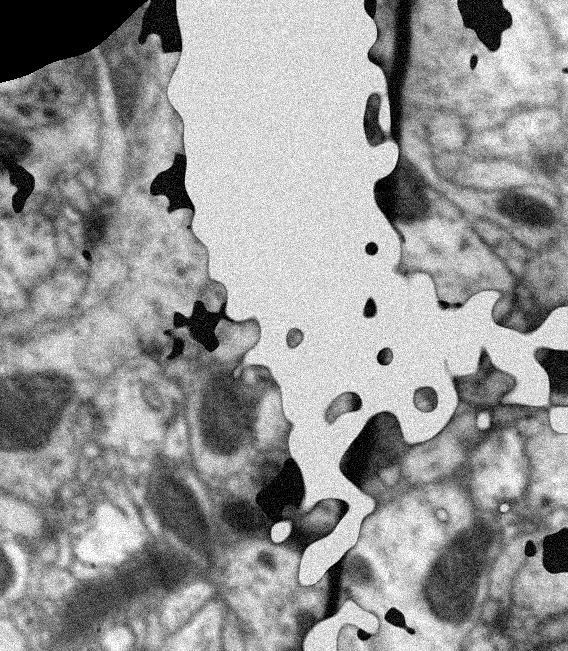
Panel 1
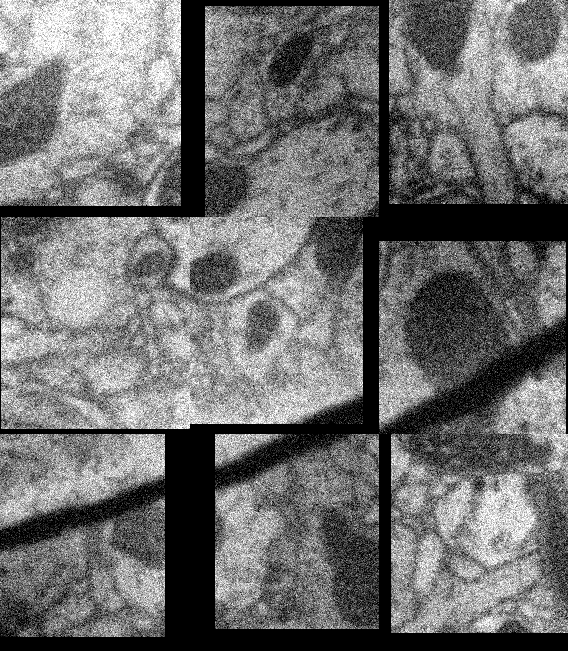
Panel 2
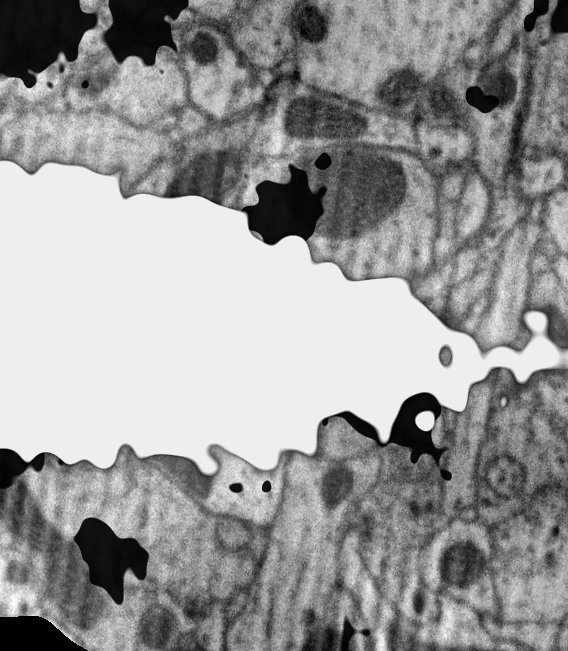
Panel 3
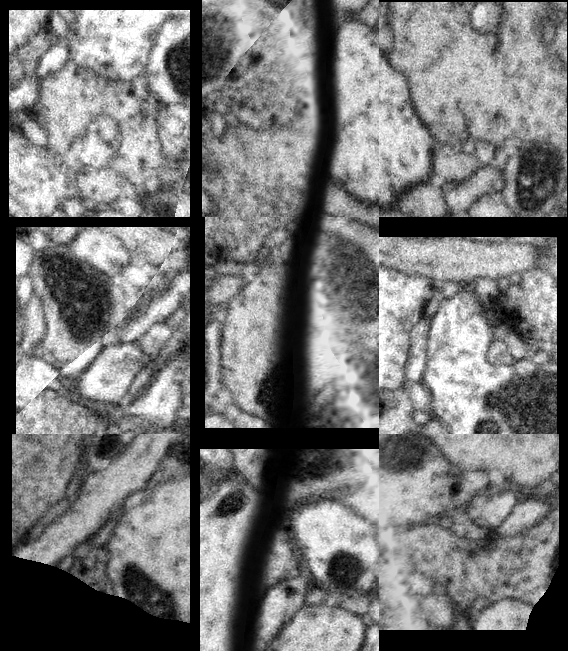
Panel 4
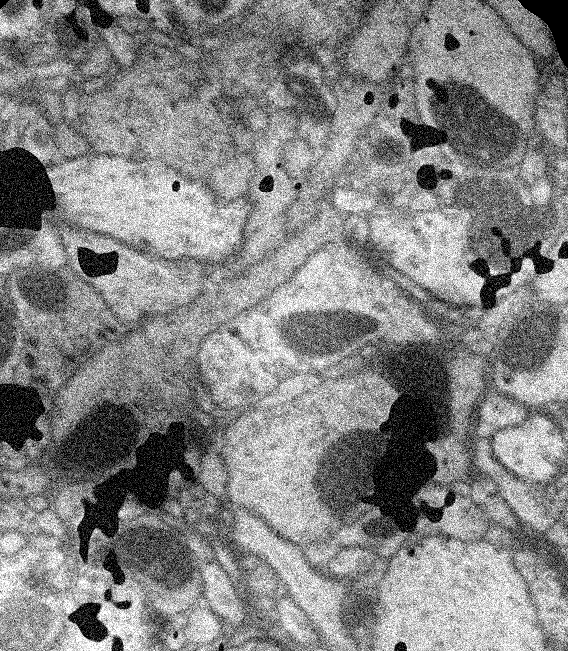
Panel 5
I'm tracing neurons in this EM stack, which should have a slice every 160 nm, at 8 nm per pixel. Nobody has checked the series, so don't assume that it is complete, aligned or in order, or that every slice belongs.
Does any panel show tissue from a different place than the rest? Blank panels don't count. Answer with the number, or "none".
none

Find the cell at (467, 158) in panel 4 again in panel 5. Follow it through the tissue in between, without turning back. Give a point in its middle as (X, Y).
(229, 181)

